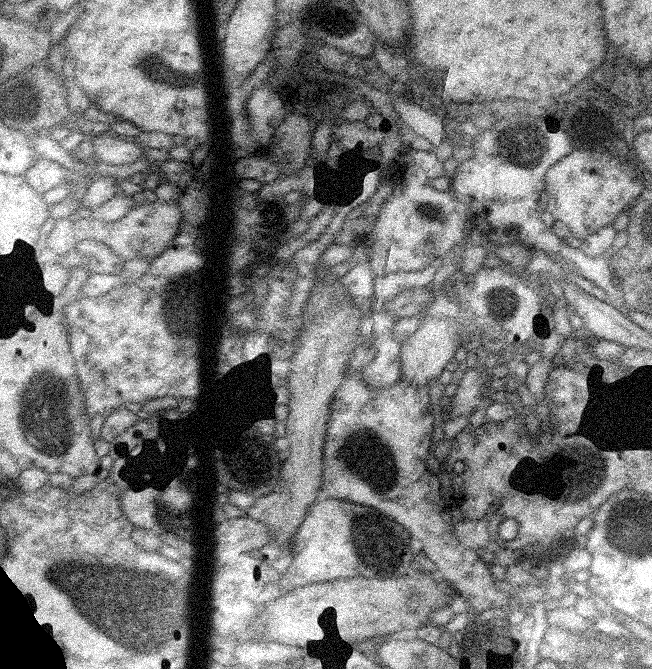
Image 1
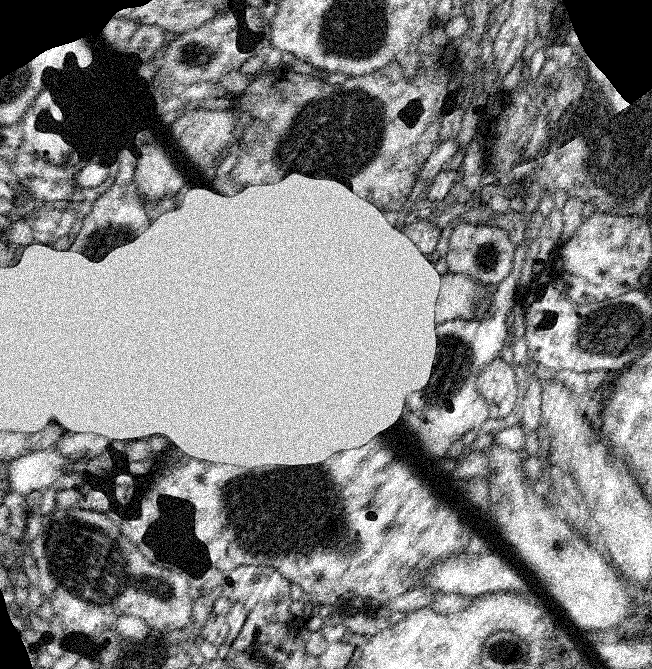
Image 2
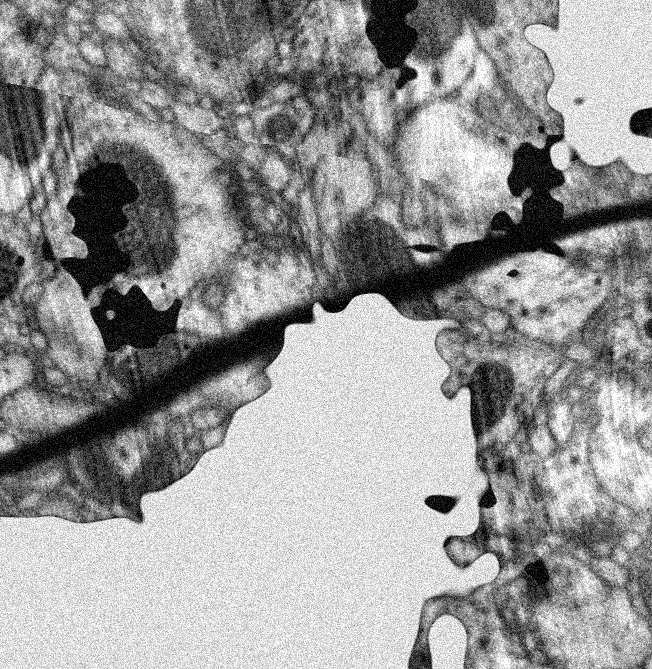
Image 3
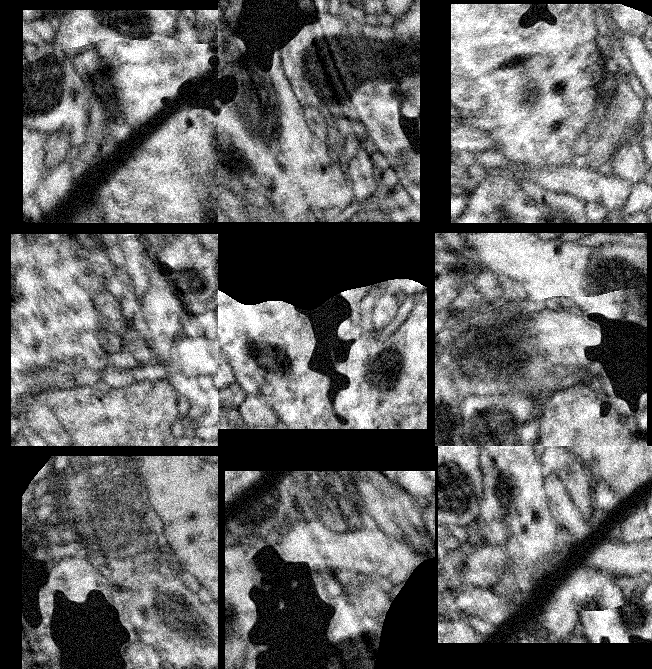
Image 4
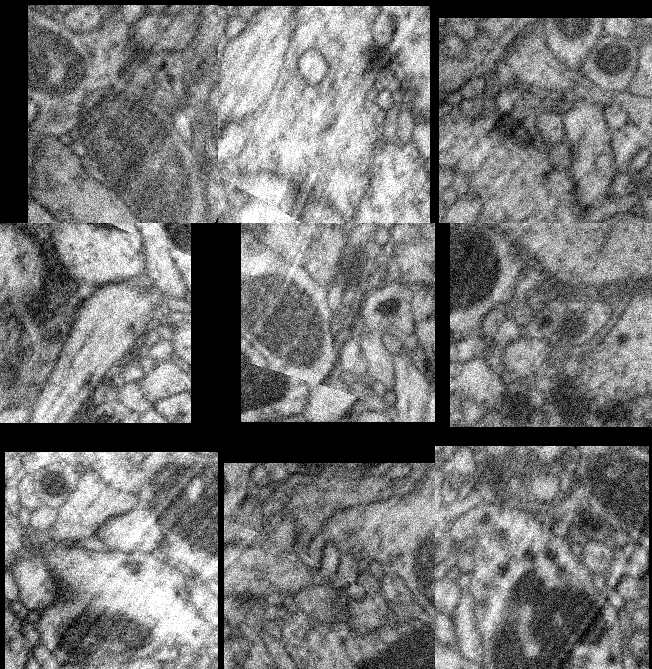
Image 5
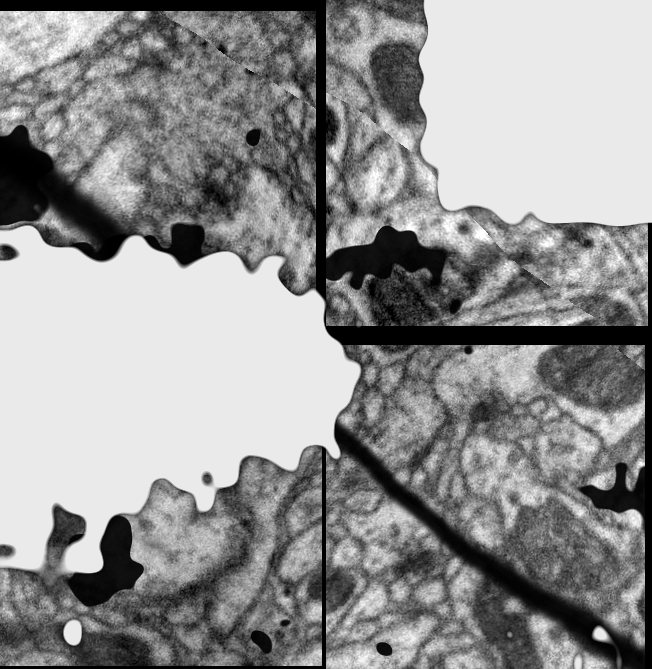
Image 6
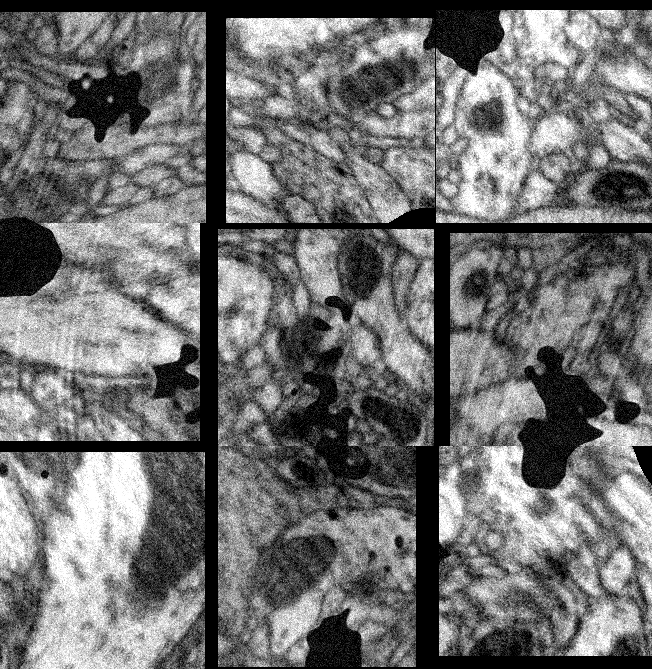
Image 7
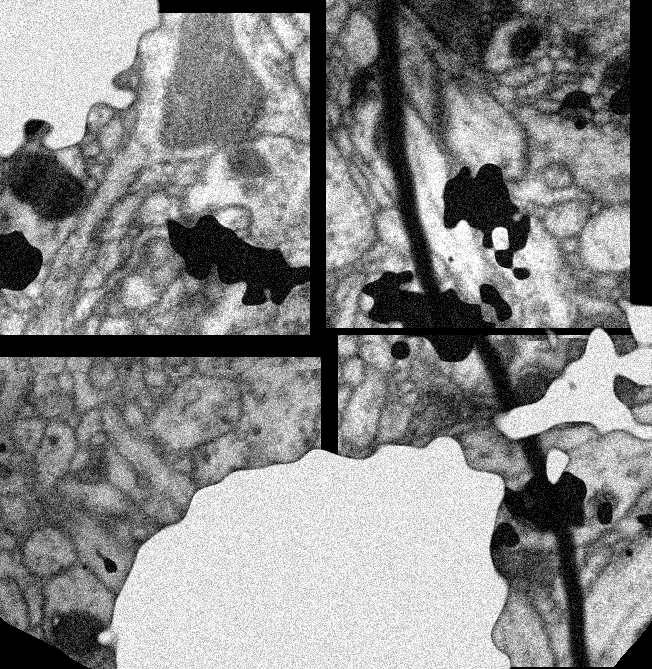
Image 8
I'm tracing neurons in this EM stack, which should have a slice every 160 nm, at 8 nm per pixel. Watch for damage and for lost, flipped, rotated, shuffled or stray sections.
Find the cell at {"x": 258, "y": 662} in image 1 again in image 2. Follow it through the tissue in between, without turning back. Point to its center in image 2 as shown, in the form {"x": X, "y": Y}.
{"x": 50, "y": 225}

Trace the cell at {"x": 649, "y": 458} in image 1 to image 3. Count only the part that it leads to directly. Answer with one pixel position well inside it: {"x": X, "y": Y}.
{"x": 146, "y": 200}

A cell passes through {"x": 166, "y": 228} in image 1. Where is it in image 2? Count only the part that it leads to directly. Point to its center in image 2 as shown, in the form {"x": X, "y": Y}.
{"x": 270, "y": 628}

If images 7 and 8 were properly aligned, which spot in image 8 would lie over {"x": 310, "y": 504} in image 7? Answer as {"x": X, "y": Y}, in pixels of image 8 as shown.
{"x": 294, "y": 129}

